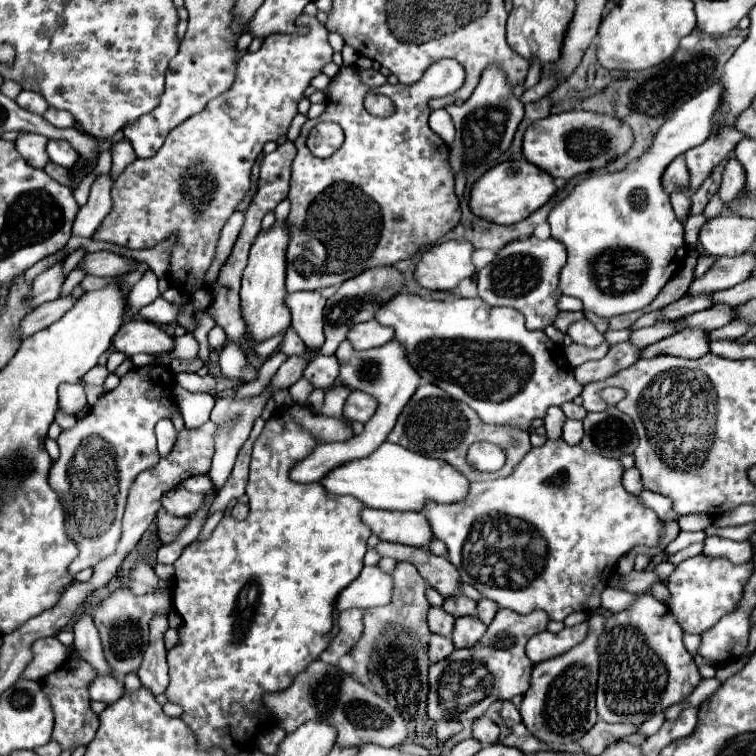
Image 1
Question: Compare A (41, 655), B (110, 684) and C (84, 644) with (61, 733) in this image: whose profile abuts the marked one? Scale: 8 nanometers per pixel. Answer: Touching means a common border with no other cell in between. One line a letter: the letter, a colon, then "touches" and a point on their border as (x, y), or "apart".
A: touches (59, 668)
B: touches (88, 688)
C: touches (86, 661)

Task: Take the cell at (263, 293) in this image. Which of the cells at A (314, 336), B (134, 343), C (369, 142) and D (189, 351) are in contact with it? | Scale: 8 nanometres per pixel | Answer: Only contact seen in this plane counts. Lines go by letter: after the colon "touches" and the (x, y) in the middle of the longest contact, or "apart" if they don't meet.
A: touches (288, 309)
B: apart
C: touches (285, 257)
D: apart

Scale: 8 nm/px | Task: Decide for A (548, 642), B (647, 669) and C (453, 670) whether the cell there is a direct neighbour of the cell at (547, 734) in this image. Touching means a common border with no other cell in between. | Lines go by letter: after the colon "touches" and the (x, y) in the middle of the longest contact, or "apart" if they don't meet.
A: touches (569, 649)
B: touches (599, 668)
C: touches (529, 681)

